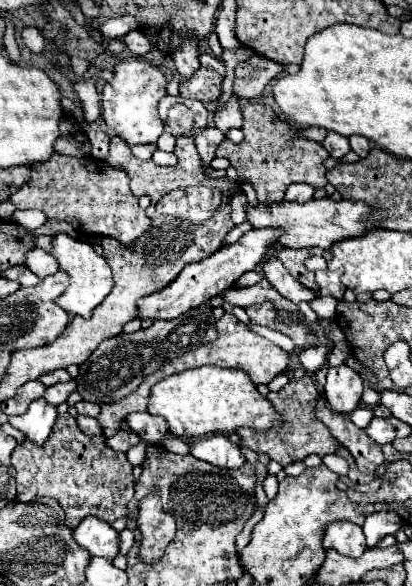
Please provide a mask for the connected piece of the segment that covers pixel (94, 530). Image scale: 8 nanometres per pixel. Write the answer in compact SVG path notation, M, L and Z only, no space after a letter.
M97 517L83 519L79 527L73 529L73 539L79 543L79 547L87 549L91 557L113 561L119 551L119 533Z

